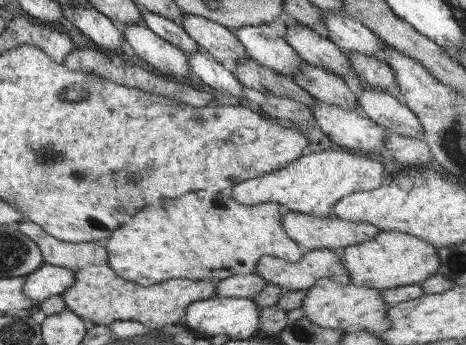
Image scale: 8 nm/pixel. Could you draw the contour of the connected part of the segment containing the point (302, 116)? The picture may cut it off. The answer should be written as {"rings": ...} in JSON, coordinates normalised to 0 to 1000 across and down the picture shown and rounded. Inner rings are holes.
{"rings":[[[569,272],[562,322],[571,339],[588,345],[622,345],[631,357],[674,362],[672,328],[665,313],[655,310],[644,293],[605,275]]]}

